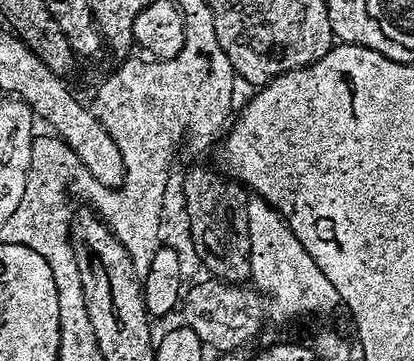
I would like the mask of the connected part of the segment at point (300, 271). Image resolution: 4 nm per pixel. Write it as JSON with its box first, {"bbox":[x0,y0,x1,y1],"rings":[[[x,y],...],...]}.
{"bbox":[247,196,339,318],"rings":[[[253,196],[247,204],[247,217],[248,231],[251,236],[251,282],[271,303],[272,313],[274,310],[281,318],[301,318],[304,314],[325,314],[328,310],[338,309],[339,299],[331,280],[327,280],[327,276],[319,272],[319,264],[315,264],[311,252],[307,252],[303,244],[299,244],[295,232],[285,223],[280,212],[261,198]]]}

